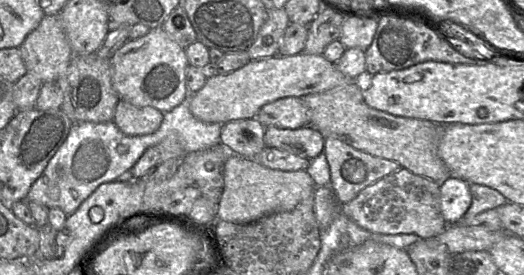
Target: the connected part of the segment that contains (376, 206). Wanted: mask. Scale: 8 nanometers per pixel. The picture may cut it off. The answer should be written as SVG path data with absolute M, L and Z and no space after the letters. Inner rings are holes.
M404 168L367 186L353 200L340 205L340 211L361 228L378 234L415 234L431 239L448 226L440 209L439 183Z

